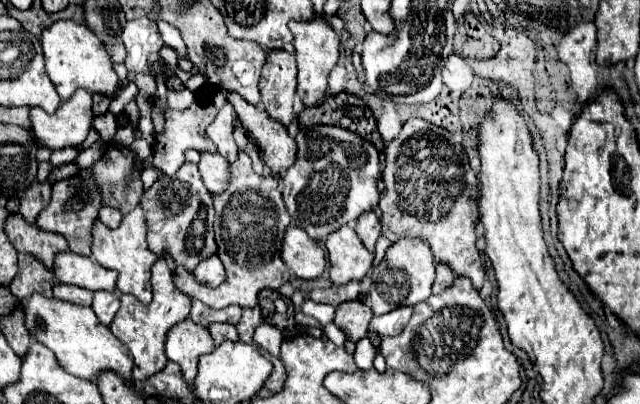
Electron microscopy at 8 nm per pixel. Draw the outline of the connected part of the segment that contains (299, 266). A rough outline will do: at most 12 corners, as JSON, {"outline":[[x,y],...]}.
{"outline":[[289,226],[283,262],[305,280],[325,270],[325,252],[301,228]]}

